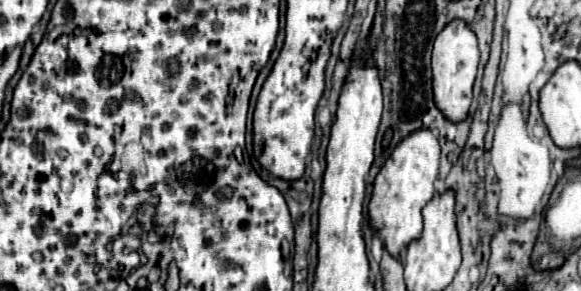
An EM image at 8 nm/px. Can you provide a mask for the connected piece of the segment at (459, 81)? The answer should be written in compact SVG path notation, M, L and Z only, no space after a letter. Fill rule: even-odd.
M451 21L435 39L433 47L433 99L437 109L451 123L461 123L467 119L471 105L471 89L477 75L479 65L479 49L475 33L463 21Z

